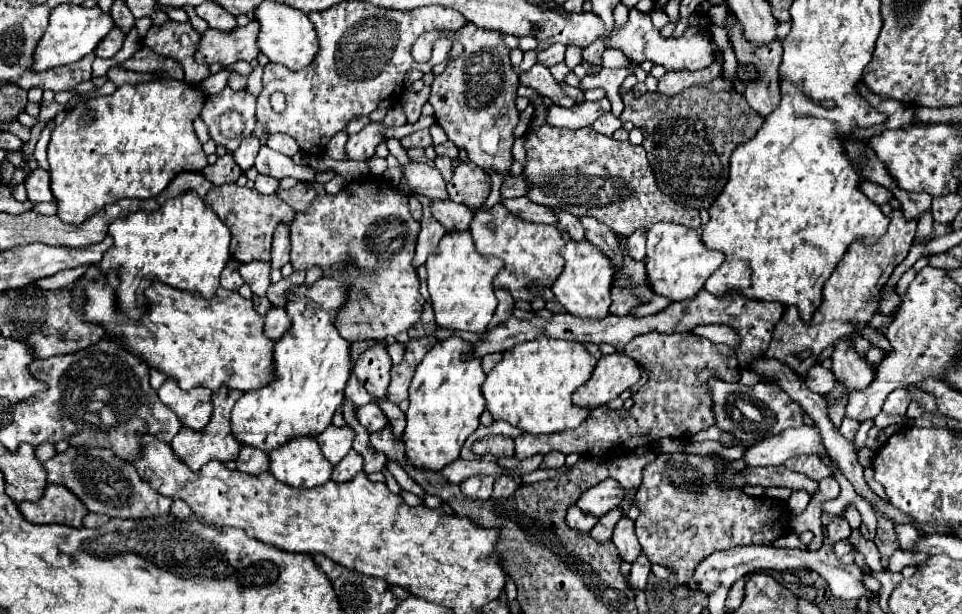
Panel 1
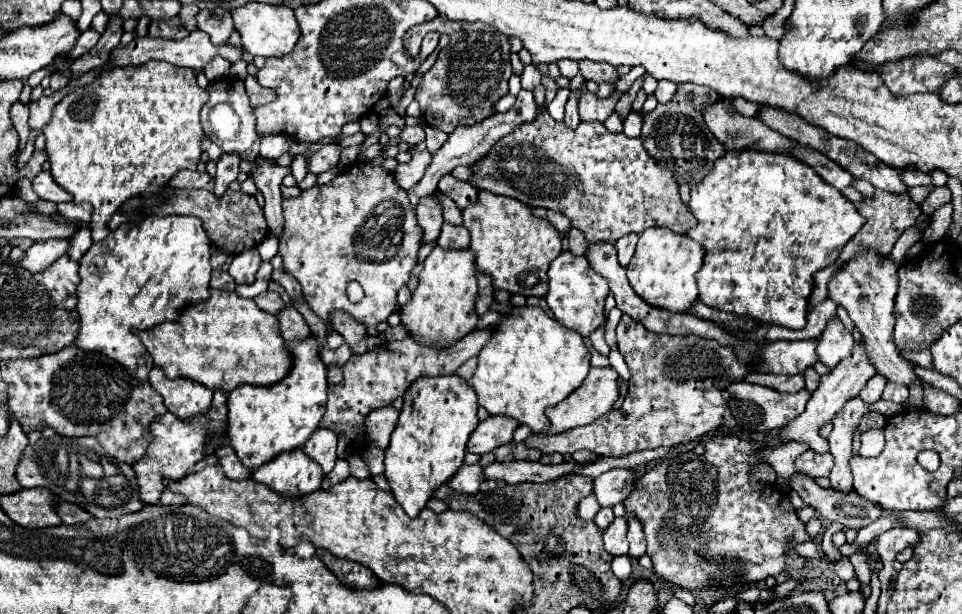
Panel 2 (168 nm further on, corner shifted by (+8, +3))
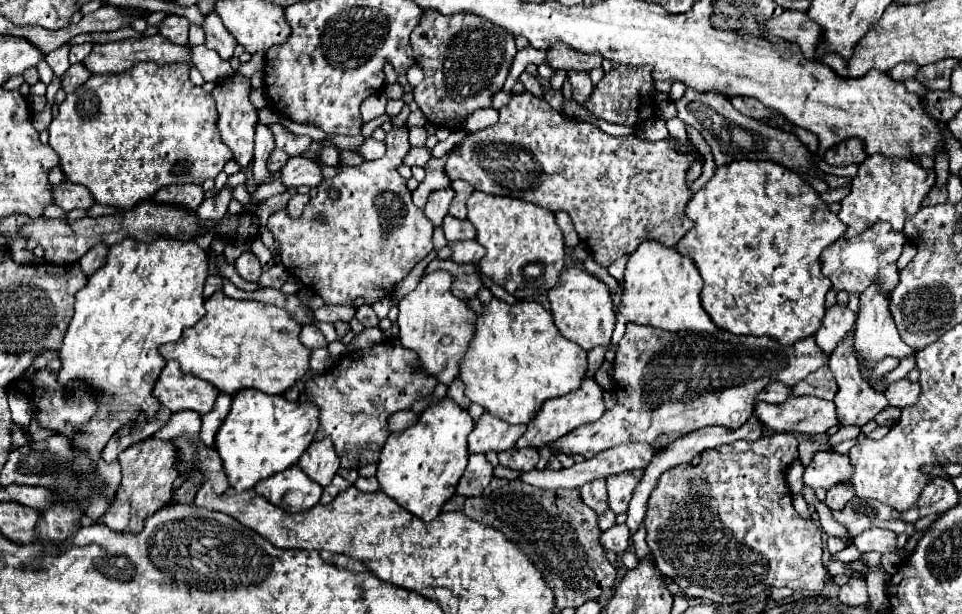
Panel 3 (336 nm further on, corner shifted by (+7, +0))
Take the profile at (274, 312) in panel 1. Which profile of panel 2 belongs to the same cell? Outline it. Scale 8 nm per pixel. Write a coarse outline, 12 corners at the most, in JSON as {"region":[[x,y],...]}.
{"region":[[293,306],[277,314],[287,342],[307,340],[311,330]]}

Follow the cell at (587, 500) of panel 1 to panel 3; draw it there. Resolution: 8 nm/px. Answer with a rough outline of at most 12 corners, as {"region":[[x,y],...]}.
{"region":[[642,469],[606,479],[608,507],[624,513]]}

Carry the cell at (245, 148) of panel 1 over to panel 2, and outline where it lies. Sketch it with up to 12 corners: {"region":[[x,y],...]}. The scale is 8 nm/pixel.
{"region":[[221,156],[217,162],[215,196],[223,196],[237,180],[239,156]]}

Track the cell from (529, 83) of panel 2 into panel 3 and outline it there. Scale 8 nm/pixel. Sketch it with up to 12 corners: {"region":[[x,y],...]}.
{"region":[[530,91],[444,169],[566,211],[608,267],[668,247],[686,155],[606,135]]}

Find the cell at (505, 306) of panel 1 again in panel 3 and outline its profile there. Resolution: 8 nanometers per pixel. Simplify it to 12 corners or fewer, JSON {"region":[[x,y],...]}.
{"region":[[434,259],[426,273],[446,269],[456,277],[452,293],[464,301],[484,287],[478,267]]}

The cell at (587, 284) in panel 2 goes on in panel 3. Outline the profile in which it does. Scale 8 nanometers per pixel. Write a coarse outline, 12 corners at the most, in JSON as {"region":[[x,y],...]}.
{"region":[[568,267],[548,291],[556,327],[586,351],[610,345],[608,287]]}

